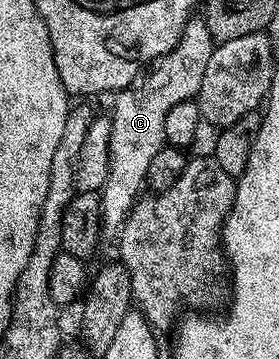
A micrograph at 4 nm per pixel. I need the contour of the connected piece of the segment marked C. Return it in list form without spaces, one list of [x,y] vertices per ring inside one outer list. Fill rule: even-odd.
[[[190,18],[177,45],[140,77],[136,87],[122,88],[116,93],[114,100],[117,101],[111,111],[113,125],[109,135],[109,173],[105,185],[99,189],[101,222],[106,233],[116,233],[124,225],[135,201],[142,195],[141,187],[146,187],[151,158],[166,147],[167,113],[171,111],[171,106],[179,106],[179,102],[196,97],[203,86],[203,74],[207,70],[207,62],[211,62],[214,47],[211,30],[204,19]]]

